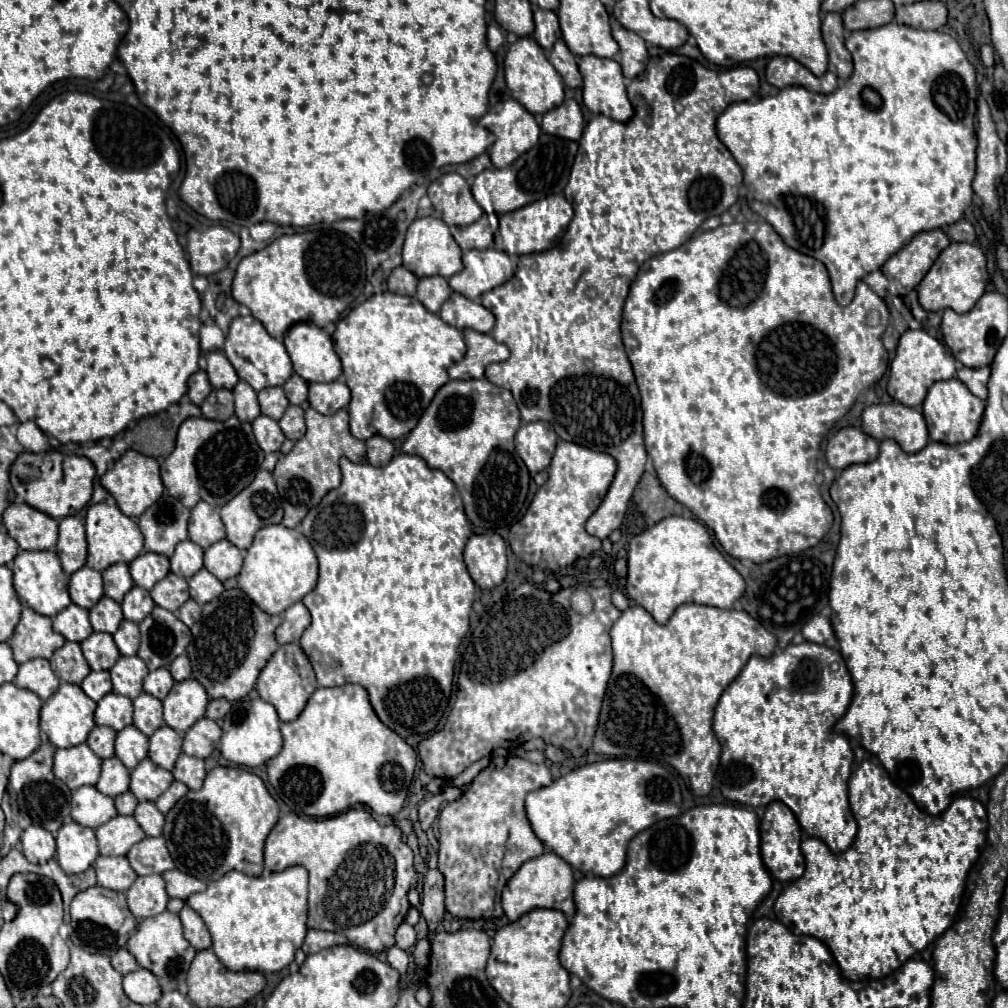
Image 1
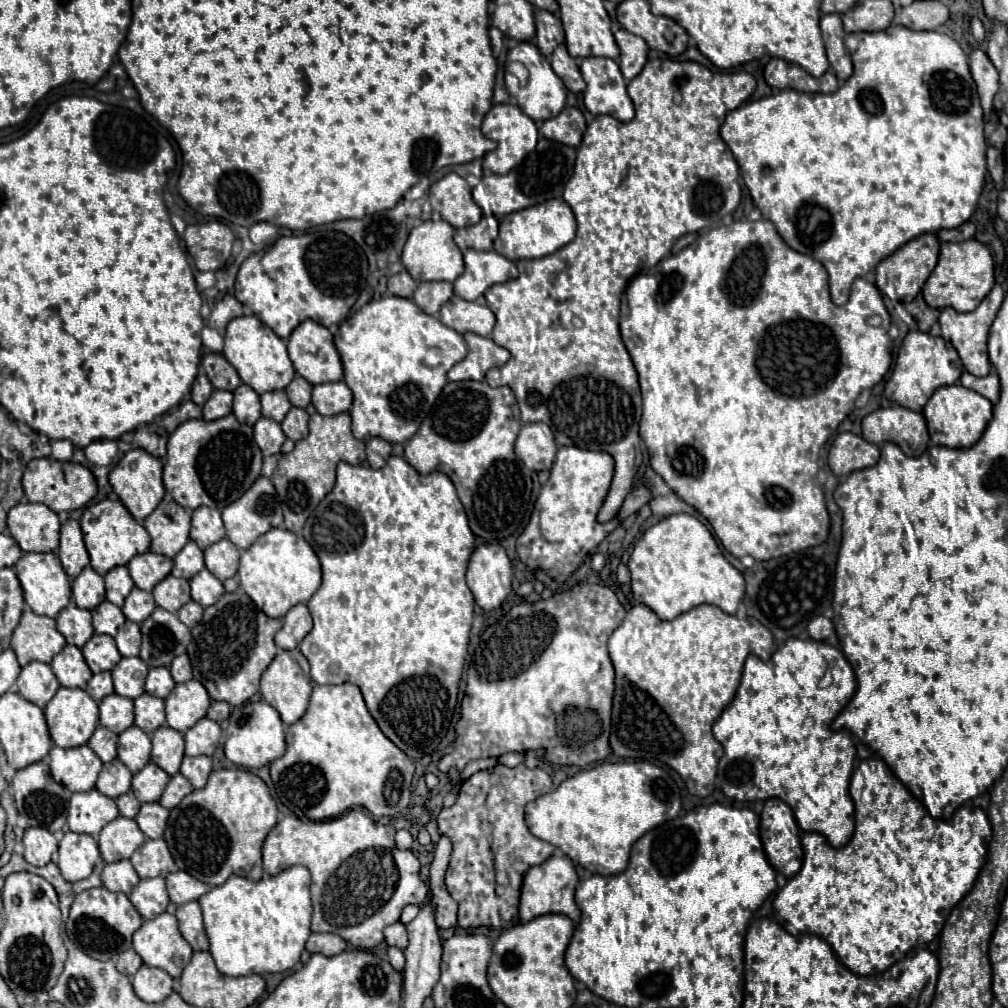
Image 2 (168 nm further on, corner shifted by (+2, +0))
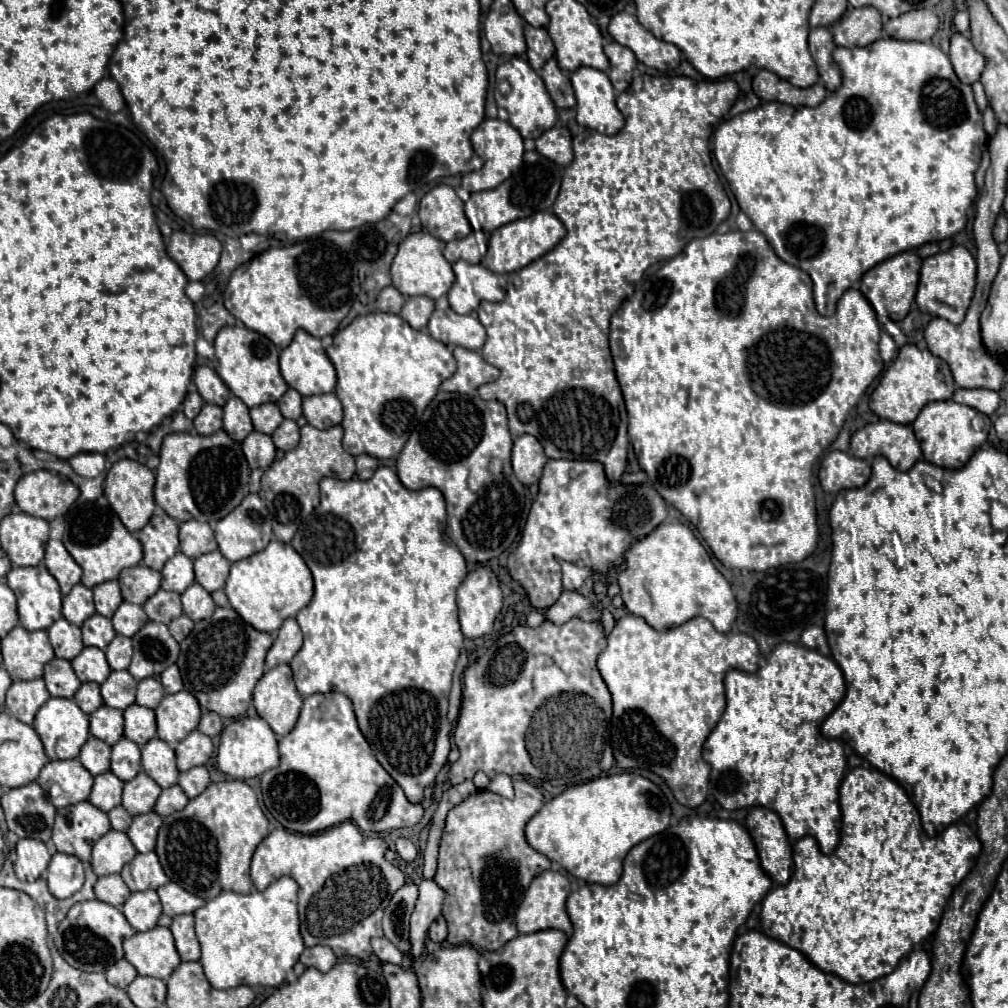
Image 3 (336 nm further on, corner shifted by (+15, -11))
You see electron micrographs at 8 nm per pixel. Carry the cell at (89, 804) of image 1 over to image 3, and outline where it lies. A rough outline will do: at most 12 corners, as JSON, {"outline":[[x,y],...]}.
{"outline":[[89,802],[57,810],[53,844],[87,860],[111,824]]}

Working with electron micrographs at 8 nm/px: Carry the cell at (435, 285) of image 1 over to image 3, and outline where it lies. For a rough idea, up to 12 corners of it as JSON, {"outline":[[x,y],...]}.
{"outline":[[409,296],[401,318],[423,330],[435,302],[427,296]]}

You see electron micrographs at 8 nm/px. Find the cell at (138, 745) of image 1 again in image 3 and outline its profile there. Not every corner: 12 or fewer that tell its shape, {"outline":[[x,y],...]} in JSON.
{"outline":[[121,738],[111,748],[111,772],[123,782],[141,772],[135,742]]}

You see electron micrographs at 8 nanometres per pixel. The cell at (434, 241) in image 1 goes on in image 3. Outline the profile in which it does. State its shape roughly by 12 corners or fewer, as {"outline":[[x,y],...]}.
{"outline":[[409,234],[391,264],[405,296],[441,298],[455,282],[441,240]]}

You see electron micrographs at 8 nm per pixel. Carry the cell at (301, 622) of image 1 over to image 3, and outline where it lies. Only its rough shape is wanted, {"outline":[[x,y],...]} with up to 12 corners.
{"outline":[[287,618],[267,652],[273,668],[299,652],[303,636],[295,618]]}

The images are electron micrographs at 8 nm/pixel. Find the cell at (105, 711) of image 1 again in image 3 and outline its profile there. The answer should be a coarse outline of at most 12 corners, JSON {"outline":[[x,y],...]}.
{"outline":[[101,706],[89,716],[95,738],[113,746],[123,736],[123,712]]}

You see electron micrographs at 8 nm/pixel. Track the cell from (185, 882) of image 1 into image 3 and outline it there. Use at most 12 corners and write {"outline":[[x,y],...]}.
{"outline":[[175,882],[157,888],[163,914],[195,912],[203,898]]}

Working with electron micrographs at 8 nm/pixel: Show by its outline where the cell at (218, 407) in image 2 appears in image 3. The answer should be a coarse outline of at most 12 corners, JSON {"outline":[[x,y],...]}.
{"outline":[[205,404],[193,420],[203,436],[223,426],[223,408]]}

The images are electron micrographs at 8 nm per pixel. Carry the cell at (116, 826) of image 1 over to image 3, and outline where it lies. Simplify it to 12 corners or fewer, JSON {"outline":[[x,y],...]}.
{"outline":[[125,832],[93,844],[93,872],[119,872],[137,854]]}

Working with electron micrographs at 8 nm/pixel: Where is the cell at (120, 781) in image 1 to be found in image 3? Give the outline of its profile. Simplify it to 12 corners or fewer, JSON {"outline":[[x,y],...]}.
{"outline":[[113,772],[95,776],[89,802],[109,812],[121,804],[123,782]]}

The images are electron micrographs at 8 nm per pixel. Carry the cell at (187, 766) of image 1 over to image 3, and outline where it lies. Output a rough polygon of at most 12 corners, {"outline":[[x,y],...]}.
{"outline":[[205,766],[179,774],[187,798],[199,796],[209,784]]}

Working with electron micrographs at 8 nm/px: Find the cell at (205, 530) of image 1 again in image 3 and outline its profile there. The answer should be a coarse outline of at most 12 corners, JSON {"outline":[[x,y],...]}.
{"outline":[[207,522],[179,526],[179,548],[189,558],[217,550]]}

